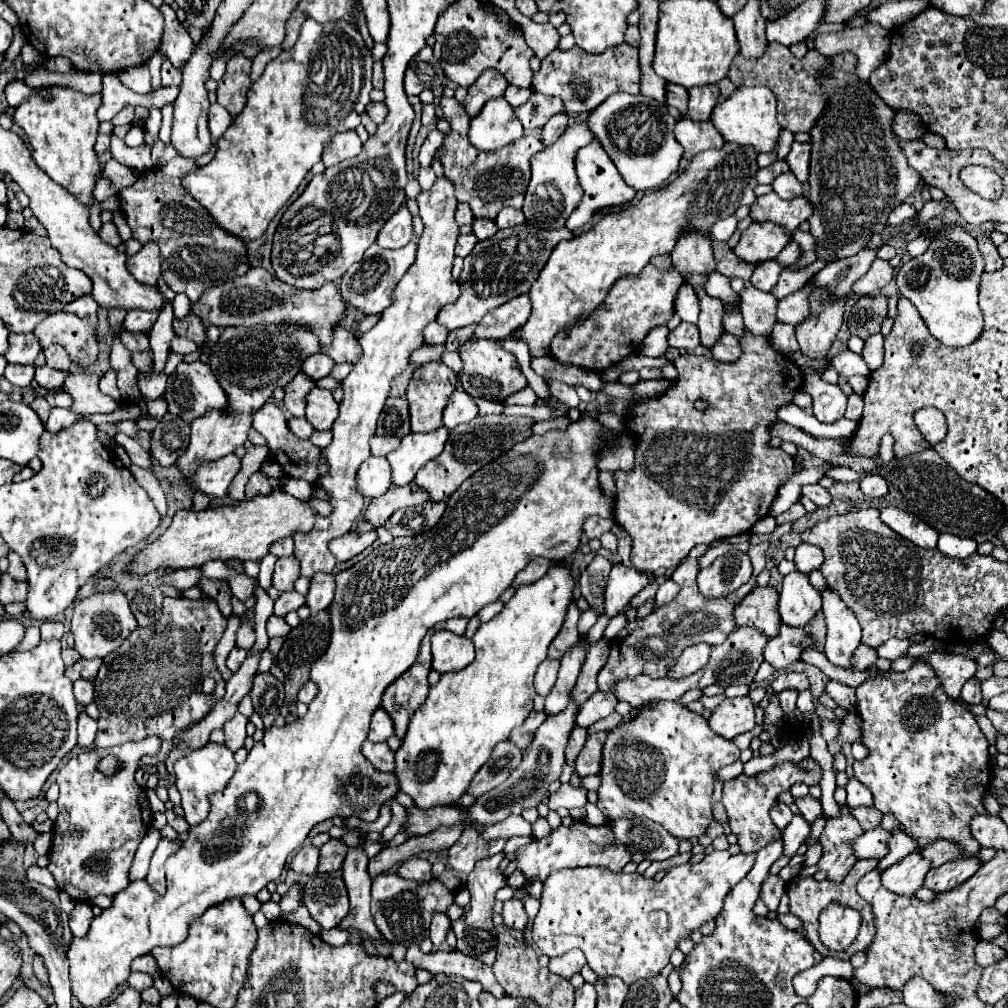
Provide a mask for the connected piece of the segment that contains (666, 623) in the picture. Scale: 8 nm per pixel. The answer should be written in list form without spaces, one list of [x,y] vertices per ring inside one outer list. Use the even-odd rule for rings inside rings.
[[[694,546],[688,558],[674,570],[672,580],[680,584],[682,590],[668,606],[654,610],[650,616],[642,620],[634,620],[626,624],[620,630],[620,634],[610,642],[612,650],[610,650],[608,662],[598,674],[600,690],[612,692],[618,680],[634,678],[638,674],[648,674],[650,678],[664,678],[684,648],[692,644],[700,644],[700,642],[716,646],[724,642],[728,634],[736,628],[734,608],[738,602],[732,602],[728,598],[704,598],[698,592],[698,586],[696,586],[696,576],[700,571],[698,558],[704,556],[706,550],[708,546]]]

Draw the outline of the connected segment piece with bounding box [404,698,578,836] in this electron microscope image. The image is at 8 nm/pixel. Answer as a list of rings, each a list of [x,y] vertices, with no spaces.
[[[572,698],[568,702],[568,706],[564,708],[564,712],[560,712],[558,716],[546,718],[544,724],[536,730],[532,744],[522,752],[520,768],[516,768],[510,774],[508,782],[486,792],[484,796],[478,796],[470,808],[458,808],[458,806],[436,806],[432,810],[416,810],[414,808],[414,810],[408,810],[408,822],[404,828],[410,832],[410,836],[420,836],[420,834],[430,834],[438,826],[456,826],[456,824],[490,826],[490,824],[506,820],[512,814],[520,814],[524,808],[538,806],[540,800],[546,796],[548,786],[560,778],[562,768],[566,766],[564,752],[566,752],[570,732],[576,726],[576,712],[578,712],[578,706]]]

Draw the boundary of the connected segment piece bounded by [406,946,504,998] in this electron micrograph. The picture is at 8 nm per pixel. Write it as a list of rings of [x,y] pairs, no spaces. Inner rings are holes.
[[[410,946],[406,952],[406,960],[412,962],[416,968],[426,968],[432,974],[456,974],[466,980],[476,980],[496,998],[504,996],[502,986],[498,984],[492,968],[486,966],[482,960],[464,956],[462,952],[430,952],[424,954],[418,946]]]

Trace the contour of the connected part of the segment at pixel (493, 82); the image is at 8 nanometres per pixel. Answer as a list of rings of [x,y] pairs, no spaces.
[[[486,70],[486,72],[468,88],[466,114],[468,114],[470,118],[474,118],[490,98],[504,96],[506,86],[508,86],[508,82],[504,82],[504,76],[502,76],[498,70]]]

